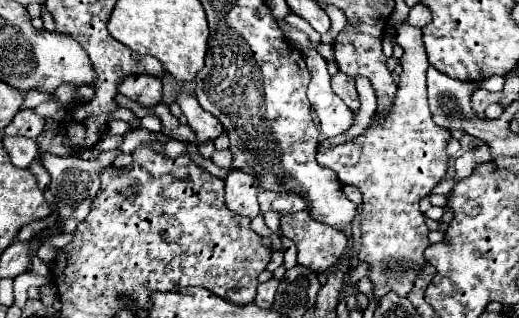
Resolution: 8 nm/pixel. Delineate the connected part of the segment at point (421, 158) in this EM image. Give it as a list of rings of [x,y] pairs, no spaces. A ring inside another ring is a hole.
[[[399,24],[397,28],[397,44],[403,46],[405,54],[401,58],[401,80],[399,88],[395,94],[395,102],[391,108],[391,114],[375,126],[369,126],[359,138],[351,142],[343,142],[331,150],[321,150],[317,152],[317,162],[321,166],[327,166],[337,172],[337,178],[341,184],[353,184],[359,186],[363,192],[363,206],[361,206],[361,230],[363,230],[363,242],[361,248],[357,250],[357,258],[363,262],[371,264],[371,280],[375,284],[375,298],[379,300],[387,292],[397,292],[399,296],[407,296],[407,292],[413,286],[413,280],[419,272],[419,268],[425,264],[423,260],[423,250],[429,246],[427,234],[429,228],[425,224],[425,216],[419,212],[419,200],[429,194],[437,182],[445,176],[447,172],[447,162],[449,154],[445,152],[445,142],[449,138],[447,128],[439,128],[431,120],[431,110],[427,104],[427,54],[425,46],[421,40],[421,30],[413,28],[409,24]]]

